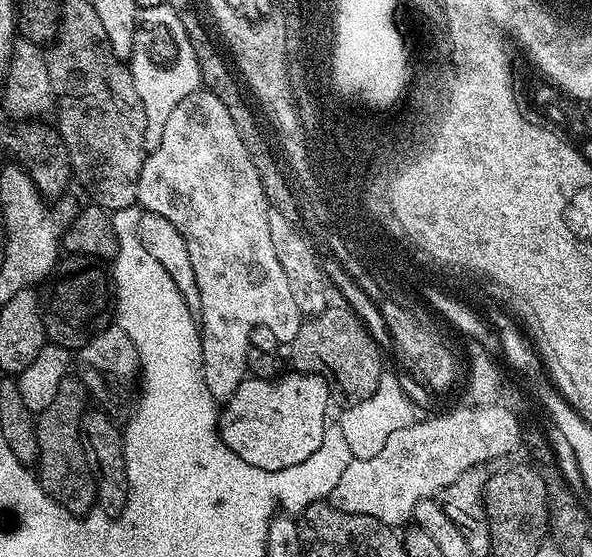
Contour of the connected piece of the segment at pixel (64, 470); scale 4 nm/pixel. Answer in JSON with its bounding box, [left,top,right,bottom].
[35,375,98,515]

